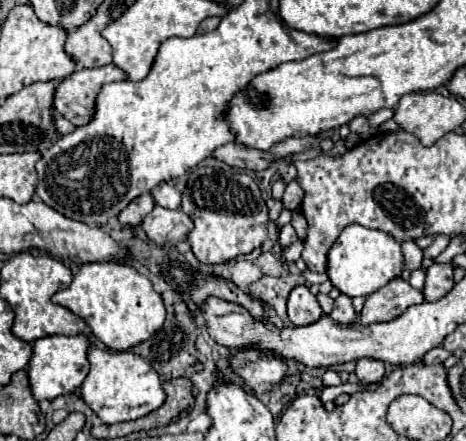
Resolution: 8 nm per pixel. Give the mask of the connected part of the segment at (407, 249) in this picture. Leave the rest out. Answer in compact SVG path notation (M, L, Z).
M404 241L404 243L402 243L402 251L404 251L404 259L406 259L402 279L410 279L410 271L422 265L424 255L422 255L422 249L418 247L416 241Z

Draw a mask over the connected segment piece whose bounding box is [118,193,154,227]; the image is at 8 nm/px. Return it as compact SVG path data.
M146 193L146 195L140 195L138 199L134 199L126 209L120 211L118 219L122 225L128 225L128 227L136 227L144 221L144 217L154 209L154 199Z

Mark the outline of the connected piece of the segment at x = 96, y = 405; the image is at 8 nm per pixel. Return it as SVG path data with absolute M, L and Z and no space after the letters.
M92 347L88 351L90 361L90 373L82 383L82 399L94 409L94 413L100 417L102 423L114 425L122 421L134 421L140 419L152 411L156 411L164 401L166 393L162 387L162 379L144 361L144 357L132 353L132 351L114 351L114 349L96 349Z

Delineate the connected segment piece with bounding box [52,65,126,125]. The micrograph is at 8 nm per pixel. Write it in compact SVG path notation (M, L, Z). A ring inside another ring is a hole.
M114 65L98 69L78 69L56 87L52 113L66 117L74 125L86 125L92 119L94 99L100 87L124 79L126 73Z

